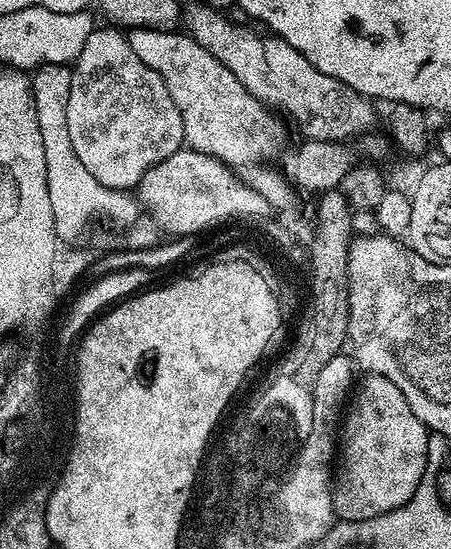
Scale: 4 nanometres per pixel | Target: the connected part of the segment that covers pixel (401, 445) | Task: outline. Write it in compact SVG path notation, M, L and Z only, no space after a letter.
M375 373L363 376L363 378L363 381L361 378L361 380L357 382L356 392L353 394L352 400L345 410L344 424L340 429L340 452L336 457L336 480L333 482L334 516L339 522L344 521L344 523L371 521L373 517L379 517L385 513L391 513L394 509L399 509L401 505L406 504L406 502L414 496L414 492L423 484L422 477L425 478L427 476L426 448L428 447L428 430L426 425L420 423L420 419L416 419L416 415L412 415L412 407L408 407L408 399L404 399L404 395L400 395L400 387L396 387L396 383L392 383L392 379L384 379Z

